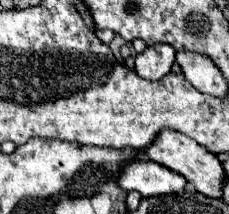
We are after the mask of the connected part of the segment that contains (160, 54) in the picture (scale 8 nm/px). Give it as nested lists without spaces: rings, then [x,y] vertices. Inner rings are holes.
[[[155,44],[135,56],[135,72],[147,80],[161,80],[171,72],[175,62],[175,48],[169,44]]]

